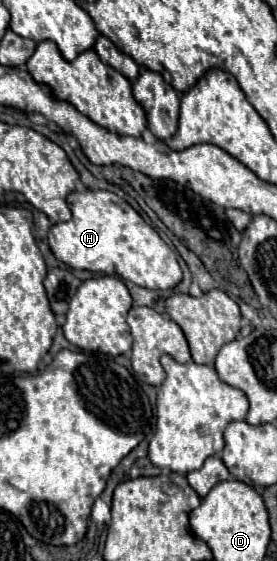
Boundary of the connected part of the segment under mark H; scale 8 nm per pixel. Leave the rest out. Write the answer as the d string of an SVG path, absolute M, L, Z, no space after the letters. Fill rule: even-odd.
M74 190L68 194L66 202L72 210L72 218L68 222L54 224L48 232L48 244L60 262L78 270L120 276L142 288L154 290L174 288L182 280L176 254L166 246L158 232L114 192Z

